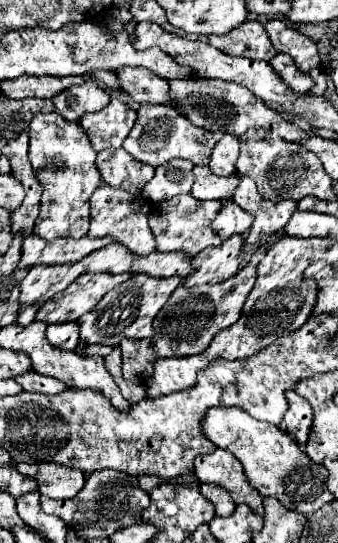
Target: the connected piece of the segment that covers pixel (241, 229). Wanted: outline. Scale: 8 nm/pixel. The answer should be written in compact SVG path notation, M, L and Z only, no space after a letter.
M230 202L228 206L224 206L220 212L218 212L218 216L214 218L214 222L212 222L212 228L214 228L214 232L222 238L222 240L228 240L230 236L236 236L236 234L246 234L248 232L248 228L250 228L250 224L252 224L252 220L250 220L252 216L250 214L246 214L240 206L236 206L234 202Z

